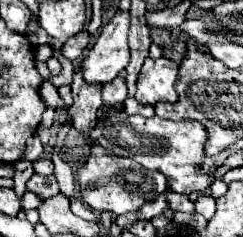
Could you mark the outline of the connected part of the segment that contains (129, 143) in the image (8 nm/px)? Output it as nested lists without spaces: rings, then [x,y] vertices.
[[[101,109],[99,111],[99,131],[101,131],[101,145],[105,149],[111,147],[123,147],[123,149],[113,149],[117,155],[127,155],[133,159],[139,159],[139,163],[151,171],[159,171],[167,177],[169,187],[175,193],[201,193],[205,191],[213,181],[213,173],[197,173],[203,165],[205,157],[205,141],[207,141],[207,129],[199,121],[167,121],[159,119],[157,115],[151,119],[139,117],[139,115],[129,115],[123,119],[117,115],[121,111],[115,109]]]

